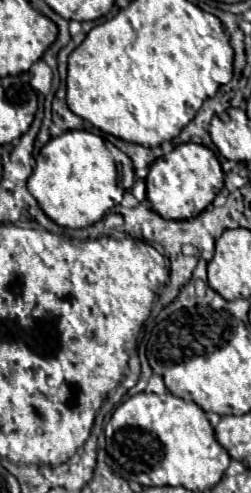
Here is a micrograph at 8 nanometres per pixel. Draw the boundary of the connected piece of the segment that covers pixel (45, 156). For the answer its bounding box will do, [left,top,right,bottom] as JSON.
[28,131,132,229]

